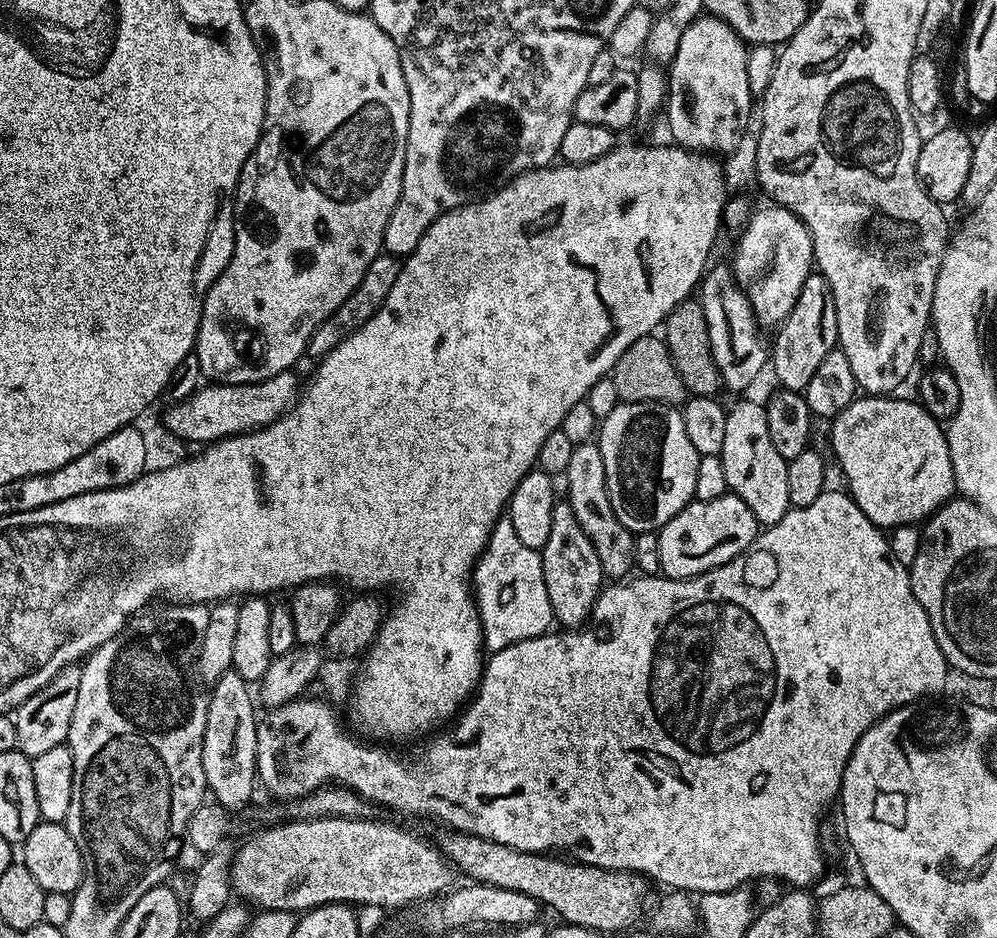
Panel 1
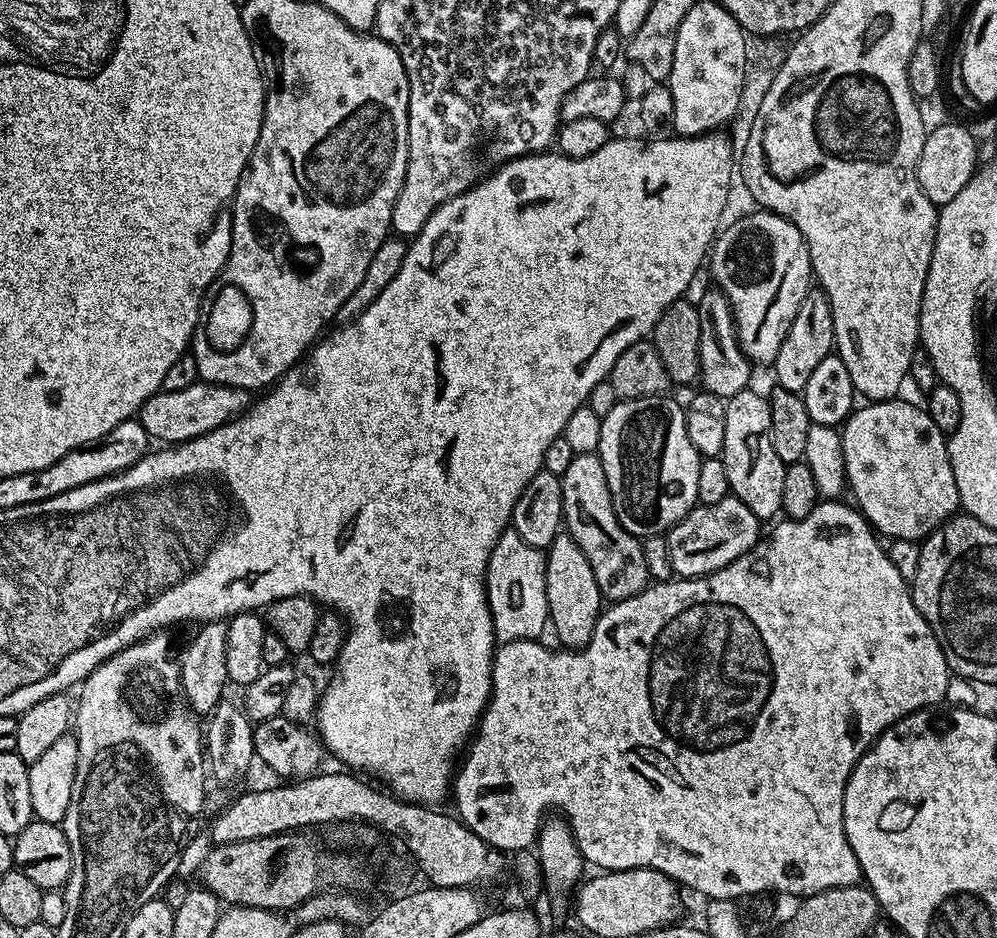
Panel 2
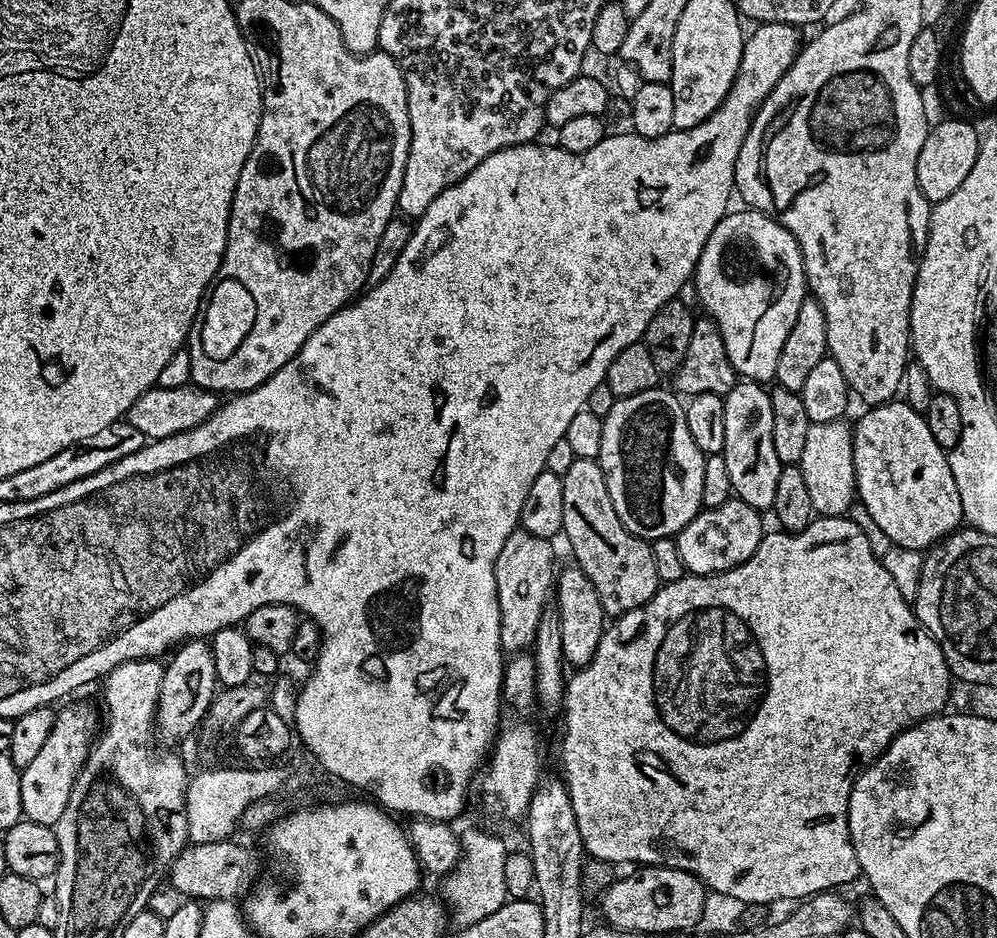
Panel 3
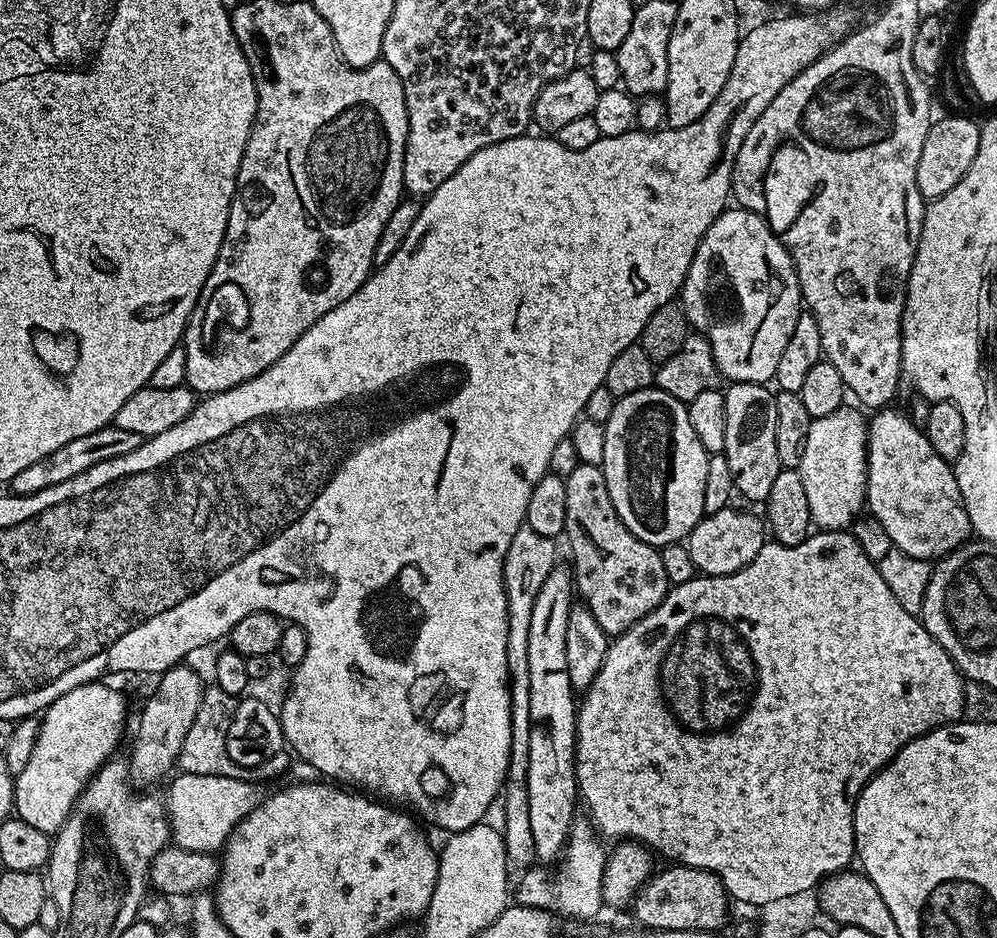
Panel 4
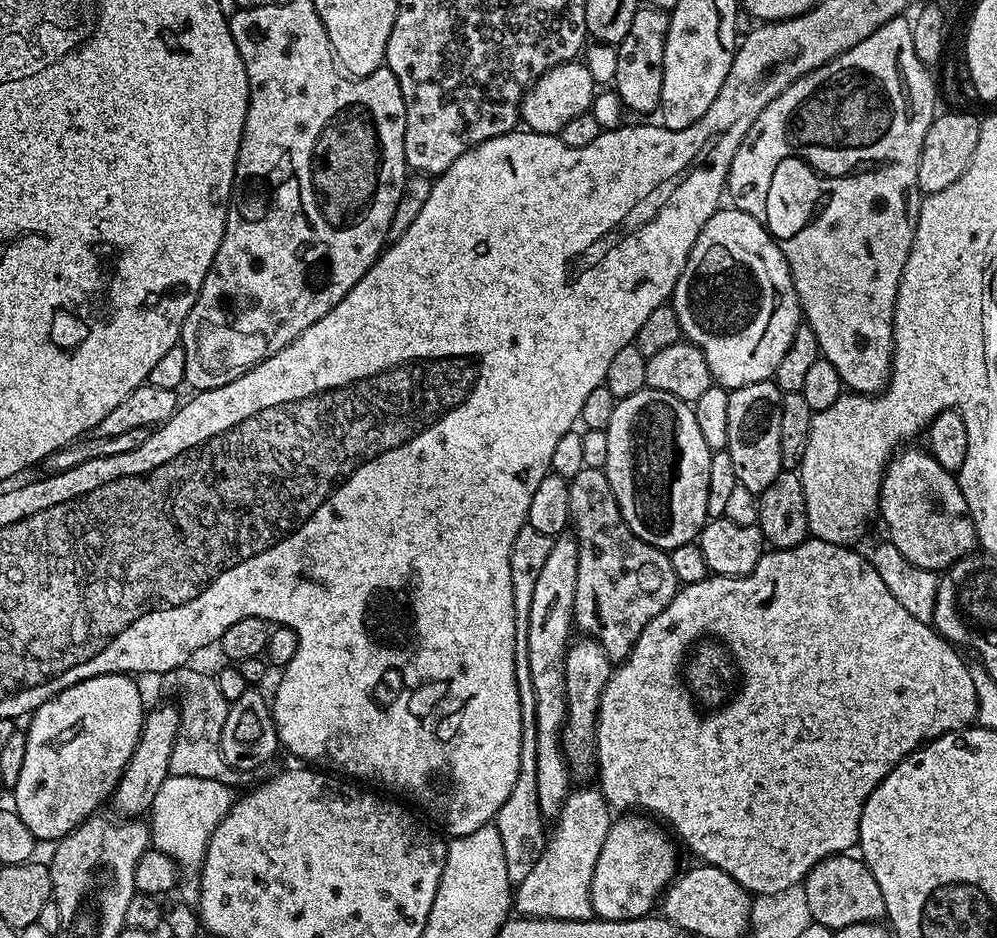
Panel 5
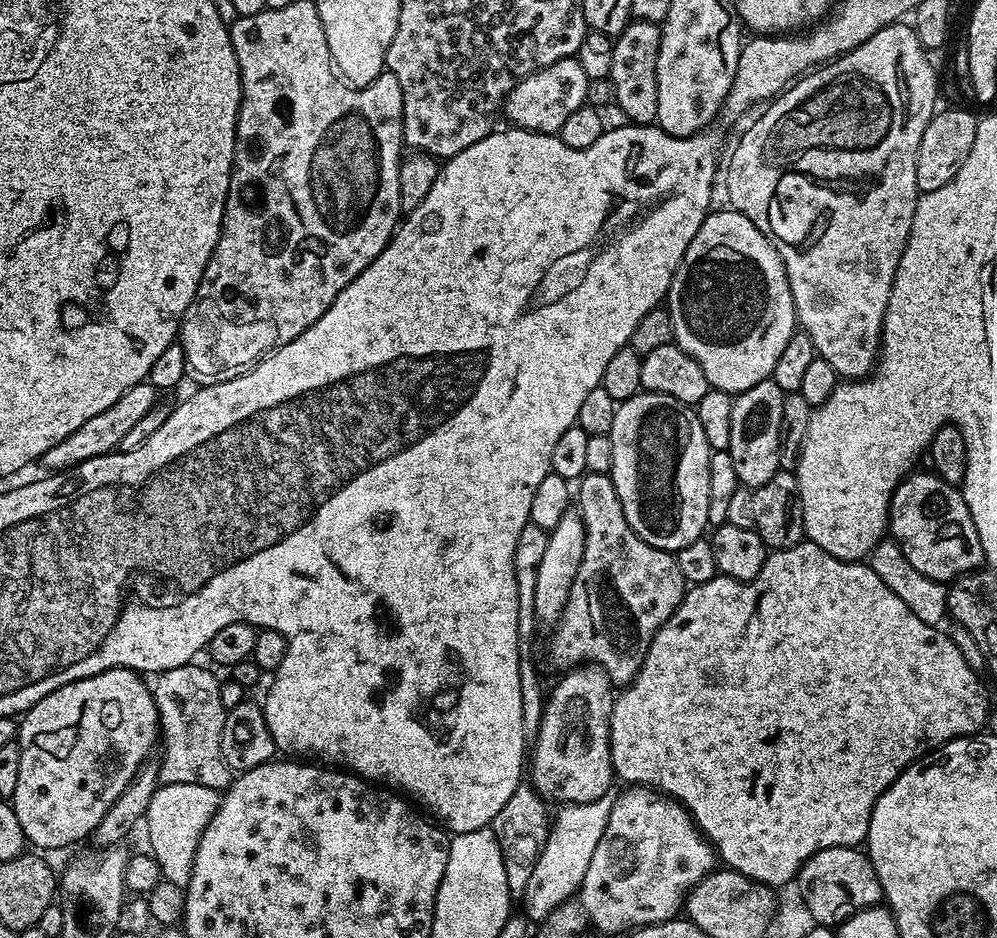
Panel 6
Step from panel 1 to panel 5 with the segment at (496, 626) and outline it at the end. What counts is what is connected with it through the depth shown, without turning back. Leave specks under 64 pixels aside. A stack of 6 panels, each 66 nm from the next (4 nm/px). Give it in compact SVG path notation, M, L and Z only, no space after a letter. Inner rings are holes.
M524 527L514 538L512 557L510 558L510 574L514 586L514 610L516 611L516 657L514 670L518 682L518 702L522 706L522 750L520 751L520 773L514 782L514 790L510 790L510 798L502 802L502 810L498 810L494 821L498 830L498 838L502 838L502 854L506 854L506 874L508 880L517 886L526 878L534 864L541 858L546 843L544 824L546 817L538 806L538 784L536 774L536 758L538 756L538 730L534 714L534 681L530 678L530 660L528 658L528 615L530 602L534 595L534 585L538 573L550 555L553 537L538 534L538 530Z

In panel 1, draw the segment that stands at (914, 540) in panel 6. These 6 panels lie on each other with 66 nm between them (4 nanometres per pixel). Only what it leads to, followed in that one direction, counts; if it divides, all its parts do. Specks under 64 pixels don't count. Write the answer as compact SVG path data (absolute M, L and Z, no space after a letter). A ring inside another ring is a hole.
M860 394L850 402L850 406L846 406L846 410L842 410L830 420L830 424L832 424L832 452L836 455L841 470L844 471L844 480L848 483L846 491L852 497L853 502L862 510L862 514L866 514L866 518L870 518L870 522L874 522L878 528L885 530L893 530L904 525L919 525L924 519L936 512L941 505L950 500L956 492L956 479L953 476L953 463L950 462L948 437L943 425L934 419L915 399L912 399L913 401L895 400L896 398L892 394L886 396Z

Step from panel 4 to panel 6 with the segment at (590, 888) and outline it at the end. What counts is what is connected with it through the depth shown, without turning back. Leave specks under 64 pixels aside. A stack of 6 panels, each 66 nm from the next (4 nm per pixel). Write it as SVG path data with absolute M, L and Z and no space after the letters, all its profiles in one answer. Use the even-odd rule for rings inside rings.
M608 793L594 802L570 803L557 809L559 812L557 816L555 813L549 827L546 846L539 855L520 897L521 903L524 903L523 915L529 921L542 922L579 891L582 878L585 877L594 856L595 847L602 840L614 800L615 797Z

